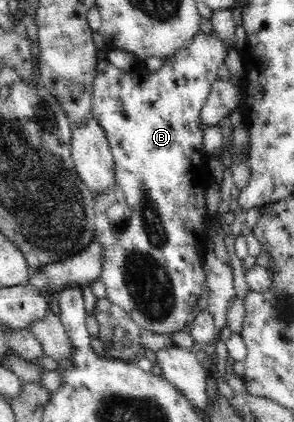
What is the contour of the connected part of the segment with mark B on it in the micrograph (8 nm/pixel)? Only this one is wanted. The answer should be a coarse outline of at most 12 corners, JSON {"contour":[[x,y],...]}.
{"contour":[[229,48],[95,67],[100,279],[141,330],[206,282],[200,111]]}

